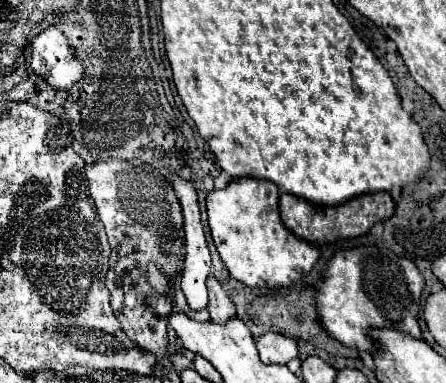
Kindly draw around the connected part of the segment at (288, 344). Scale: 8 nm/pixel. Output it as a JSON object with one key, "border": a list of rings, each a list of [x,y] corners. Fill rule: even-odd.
{"border":[[[265,332],[255,342],[263,364],[287,364],[297,356],[297,342],[283,334]]]}

